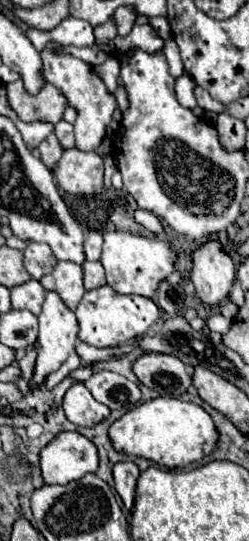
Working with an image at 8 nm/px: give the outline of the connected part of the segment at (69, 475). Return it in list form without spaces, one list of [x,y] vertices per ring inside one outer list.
[[[59,432],[41,450],[41,472],[45,484],[69,484],[95,472],[97,448],[79,432]]]

